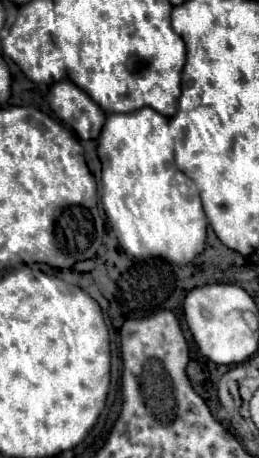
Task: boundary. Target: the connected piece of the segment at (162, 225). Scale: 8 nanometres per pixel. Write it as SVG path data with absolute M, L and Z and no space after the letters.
M144 107L134 113L110 113L98 138L97 153L102 161L102 207L108 223L130 257L162 257L174 265L188 265L204 251L206 215L200 195L190 177L176 167L176 141L170 131L170 119Z

